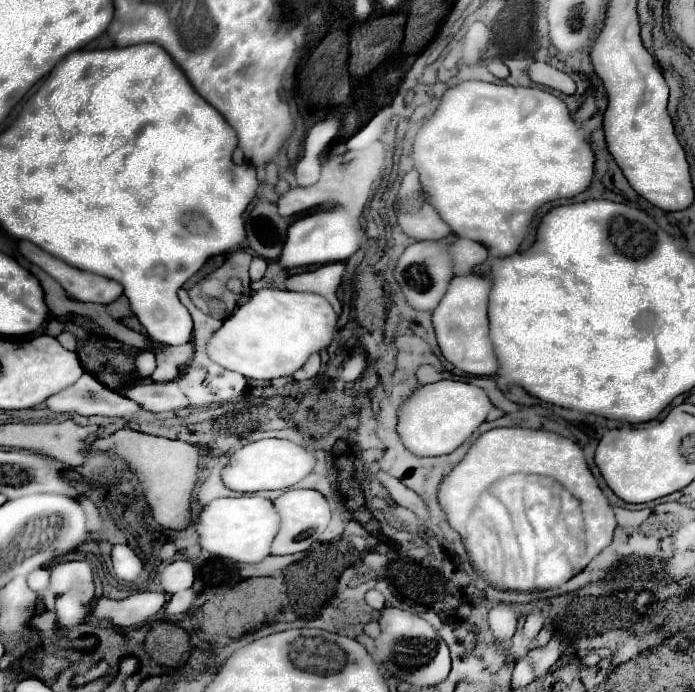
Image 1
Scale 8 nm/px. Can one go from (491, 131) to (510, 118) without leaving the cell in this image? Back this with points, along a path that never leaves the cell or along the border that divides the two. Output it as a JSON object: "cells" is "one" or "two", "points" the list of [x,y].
{"cells":"one","points":[[502,130]]}

